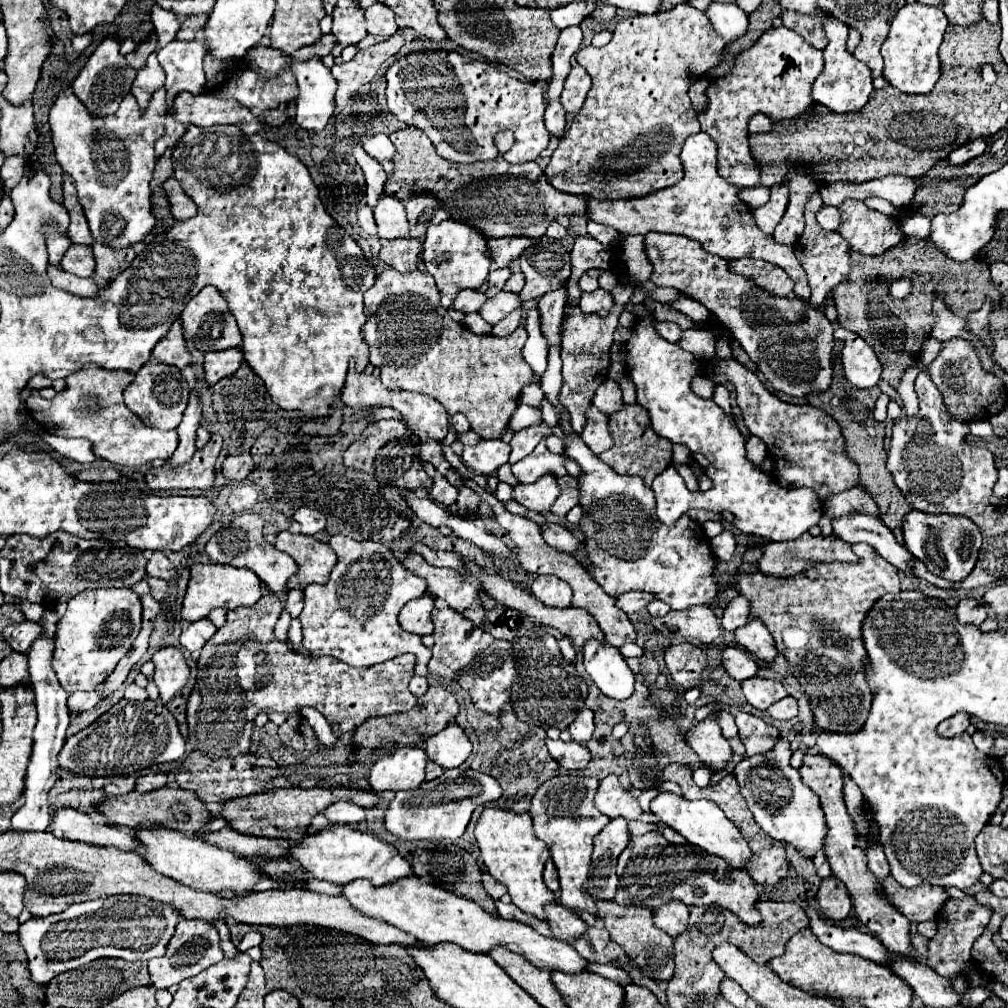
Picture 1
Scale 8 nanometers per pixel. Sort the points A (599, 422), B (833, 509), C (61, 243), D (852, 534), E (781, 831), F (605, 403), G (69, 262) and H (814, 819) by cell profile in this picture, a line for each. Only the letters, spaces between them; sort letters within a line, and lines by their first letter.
A
B
C
D
E H
F
G

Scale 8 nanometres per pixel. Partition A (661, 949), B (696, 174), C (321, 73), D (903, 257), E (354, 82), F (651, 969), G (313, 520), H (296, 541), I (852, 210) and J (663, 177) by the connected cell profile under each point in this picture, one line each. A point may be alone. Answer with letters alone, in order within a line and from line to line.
A F
B
C
D
E
G
H
I
J

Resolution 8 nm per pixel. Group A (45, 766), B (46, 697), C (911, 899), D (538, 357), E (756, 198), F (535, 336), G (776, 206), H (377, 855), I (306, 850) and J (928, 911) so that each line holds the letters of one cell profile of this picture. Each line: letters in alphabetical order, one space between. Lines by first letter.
A B
C J
D F
E
G
H I

